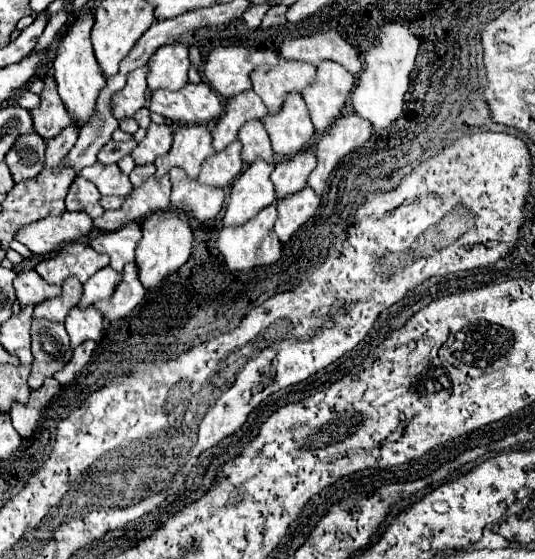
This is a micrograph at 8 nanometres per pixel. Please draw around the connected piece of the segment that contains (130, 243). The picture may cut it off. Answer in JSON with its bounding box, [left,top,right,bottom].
[89,222,141,272]

